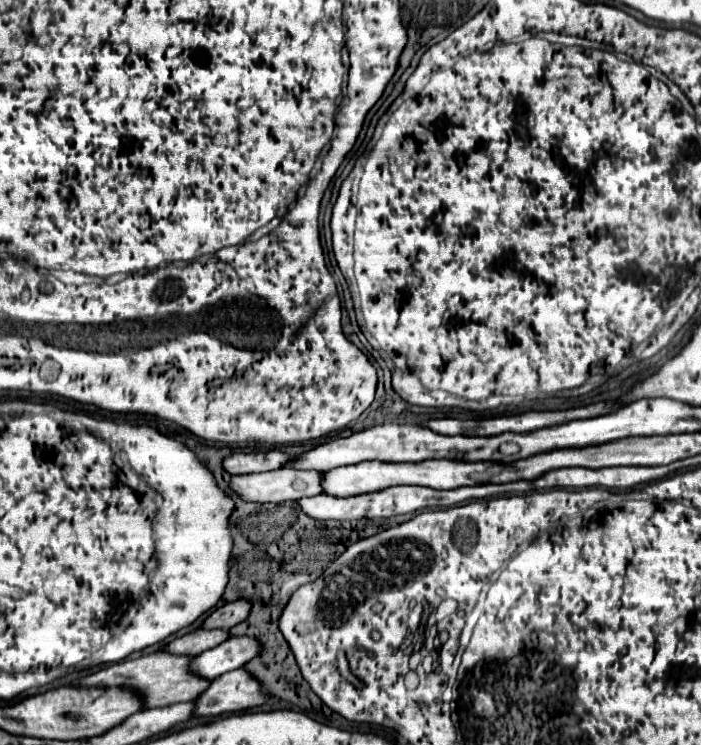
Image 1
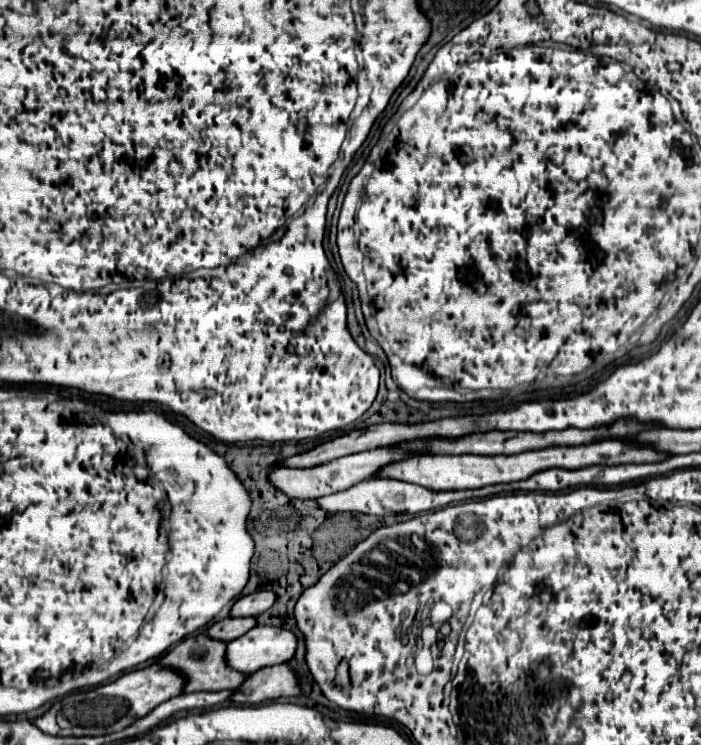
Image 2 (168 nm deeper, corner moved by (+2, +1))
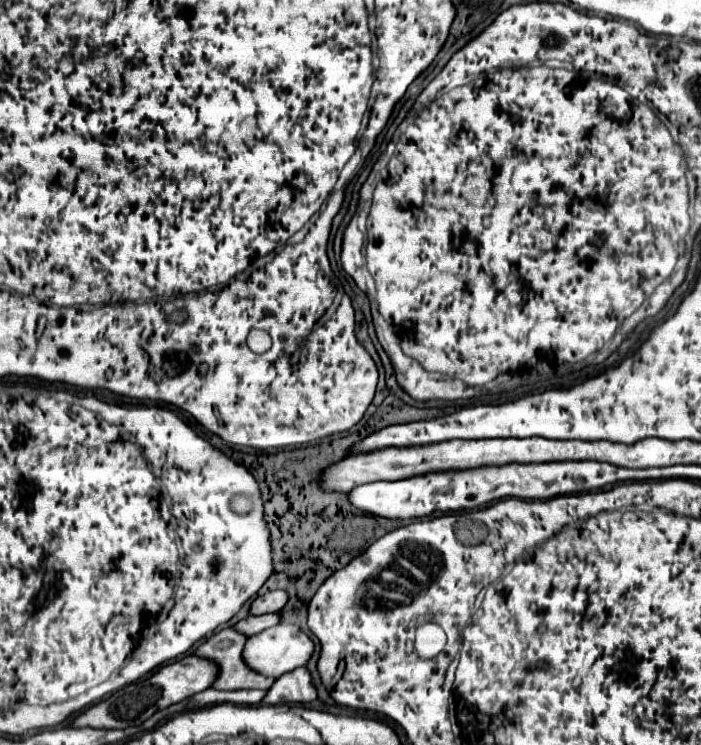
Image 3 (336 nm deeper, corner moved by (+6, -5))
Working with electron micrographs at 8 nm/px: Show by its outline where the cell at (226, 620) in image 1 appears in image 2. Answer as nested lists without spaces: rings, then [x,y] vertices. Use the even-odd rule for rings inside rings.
[[[257,590],[253,594],[247,594],[243,598],[239,598],[233,608],[231,608],[231,616],[239,618],[239,616],[259,616],[265,610],[269,610],[277,600],[277,594],[273,590]]]

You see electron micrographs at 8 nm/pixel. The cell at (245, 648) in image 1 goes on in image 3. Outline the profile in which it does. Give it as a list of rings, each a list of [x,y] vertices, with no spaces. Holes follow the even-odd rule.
[[[277,624],[273,628],[259,632],[257,636],[249,636],[243,648],[245,664],[249,664],[251,670],[269,678],[277,678],[297,666],[305,666],[311,654],[313,654],[313,642],[309,640],[309,636],[301,628],[289,624]]]

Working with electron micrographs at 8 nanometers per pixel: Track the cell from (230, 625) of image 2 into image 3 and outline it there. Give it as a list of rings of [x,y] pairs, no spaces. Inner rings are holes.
[[[263,614],[263,616],[247,616],[245,620],[239,620],[233,628],[243,636],[253,636],[275,624],[279,624],[279,614]]]

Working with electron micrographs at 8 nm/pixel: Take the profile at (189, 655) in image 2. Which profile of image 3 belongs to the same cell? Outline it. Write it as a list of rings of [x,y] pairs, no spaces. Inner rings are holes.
[[[223,628],[215,632],[211,638],[207,638],[193,654],[205,660],[215,662],[217,666],[217,678],[211,688],[215,690],[265,690],[269,684],[273,684],[273,678],[265,678],[251,668],[245,666],[241,660],[241,648],[245,644],[245,636],[235,632],[233,628]]]

